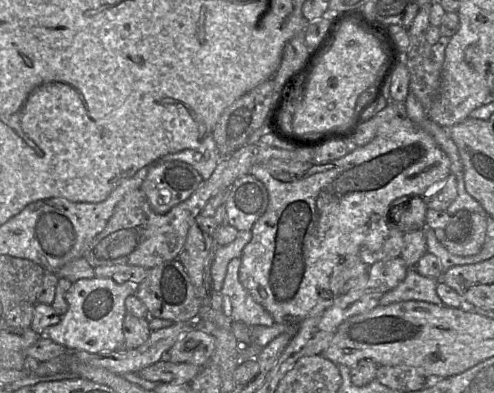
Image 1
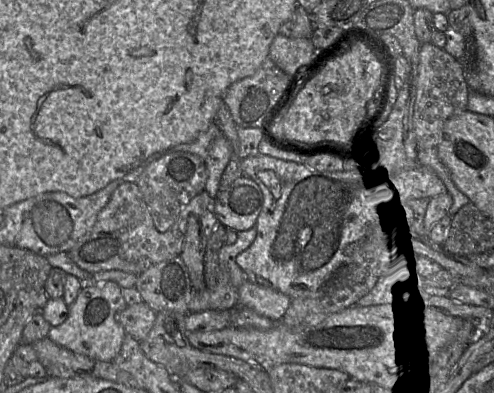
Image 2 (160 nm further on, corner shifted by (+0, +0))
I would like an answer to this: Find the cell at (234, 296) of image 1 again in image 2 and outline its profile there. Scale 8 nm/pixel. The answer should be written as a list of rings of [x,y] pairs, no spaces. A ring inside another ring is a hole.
[[[245,280],[238,287],[238,305],[249,308],[261,316],[279,322],[287,311],[291,298],[270,287]]]

